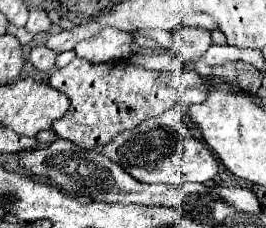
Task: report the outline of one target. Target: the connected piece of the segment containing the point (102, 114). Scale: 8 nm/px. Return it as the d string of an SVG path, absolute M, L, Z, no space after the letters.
M75 57L67 67L57 69L49 77L49 83L55 89L67 93L71 101L67 113L53 123L55 133L61 139L69 139L85 149L103 147L115 135L133 129L149 117L161 115L175 103L175 89L171 89L169 85L159 85L159 77L161 71L143 69L125 59L109 63L89 63L87 59Z

